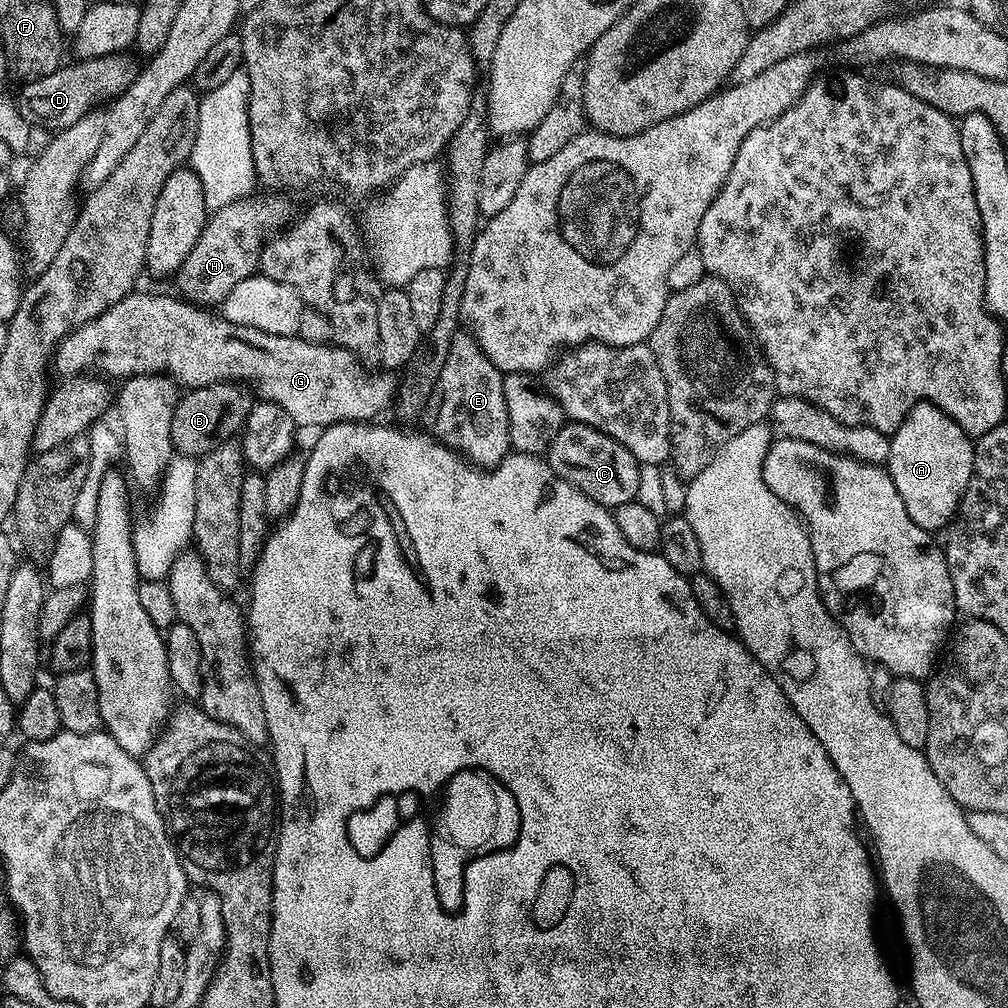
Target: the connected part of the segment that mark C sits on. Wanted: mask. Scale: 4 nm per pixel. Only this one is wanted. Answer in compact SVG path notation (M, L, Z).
M565 423L546 453L550 467L570 486L606 509L614 510L636 499L641 463L622 442L585 424Z

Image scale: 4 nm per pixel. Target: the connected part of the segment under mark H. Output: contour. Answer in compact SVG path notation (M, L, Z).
M264 195L268 196L262 197L261 200L245 198L230 202L208 216L198 242L194 242L194 250L190 250L190 258L182 262L174 277L177 288L175 291L183 299L197 306L223 305L226 294L230 294L230 290L234 290L238 282L257 271L260 235L263 232L275 233L283 229L290 220L288 204L278 197L281 195Z

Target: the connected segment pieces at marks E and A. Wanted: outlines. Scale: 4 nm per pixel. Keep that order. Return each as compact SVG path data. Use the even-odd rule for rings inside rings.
M457 331L450 354L446 354L446 366L442 366L442 374L428 399L426 416L432 419L431 435L475 467L487 470L501 464L512 448L503 385L504 376L486 358L476 339L467 331Z
M925 402L915 404L906 414L902 426L897 432L891 433L890 454L886 467L902 498L902 506L906 506L906 514L910 514L910 518L914 518L918 526L936 534L939 533L939 528L944 530L951 525L956 509L960 506L960 499L964 497L964 491L972 477L975 457L973 437L965 434L962 426L958 426L958 422L954 422L954 418L938 406Z

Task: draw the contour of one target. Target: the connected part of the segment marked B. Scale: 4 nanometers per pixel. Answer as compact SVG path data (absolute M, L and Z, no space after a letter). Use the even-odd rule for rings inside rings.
M233 381L207 384L191 389L177 401L174 418L171 420L171 442L173 449L182 456L199 458L231 439L243 429L244 420L252 409L254 398L251 393Z

